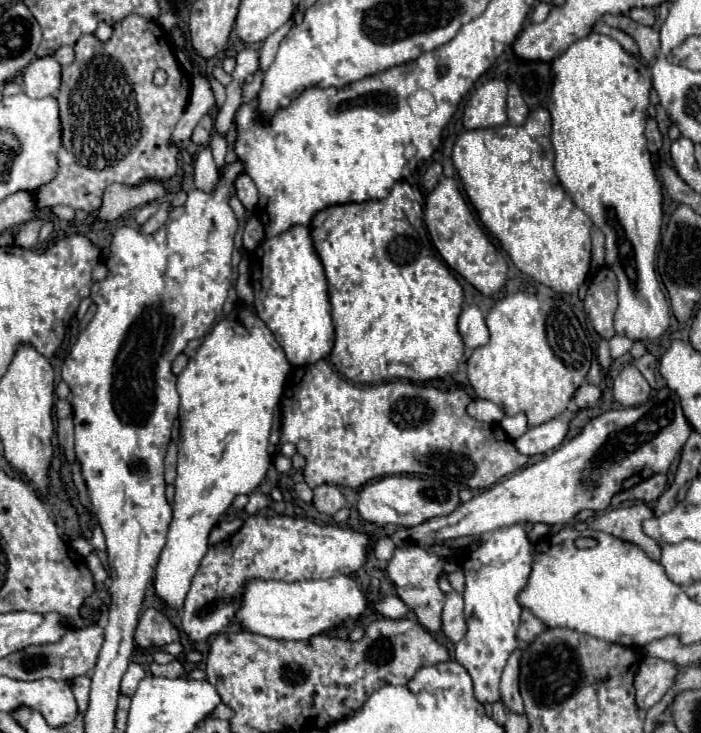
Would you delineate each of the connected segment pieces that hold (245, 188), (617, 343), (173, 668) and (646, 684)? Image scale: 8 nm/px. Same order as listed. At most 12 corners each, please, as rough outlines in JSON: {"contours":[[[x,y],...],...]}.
{"contours":[[[241,174],[235,182],[237,198],[253,210],[259,196],[251,176]],[[625,336],[609,340],[611,358],[631,350],[633,340]],[[179,660],[165,664],[153,662],[155,676],[183,676],[185,668]],[[645,656],[635,674],[635,702],[657,704],[673,686],[677,668]]]}

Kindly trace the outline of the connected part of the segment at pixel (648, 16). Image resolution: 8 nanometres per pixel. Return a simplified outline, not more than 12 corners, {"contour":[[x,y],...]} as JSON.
{"contour":[[633,8],[629,12],[631,20],[653,26],[653,14],[645,8]]}

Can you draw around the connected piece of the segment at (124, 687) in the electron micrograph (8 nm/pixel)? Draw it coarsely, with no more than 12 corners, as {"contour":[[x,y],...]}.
{"contour":[[131,662],[121,680],[121,694],[133,696],[145,676],[137,662]]}

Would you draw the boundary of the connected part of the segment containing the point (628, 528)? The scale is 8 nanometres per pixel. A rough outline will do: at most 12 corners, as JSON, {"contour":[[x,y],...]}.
{"contour":[[635,502],[611,508],[589,522],[621,540],[647,548],[641,522],[653,510]]}

